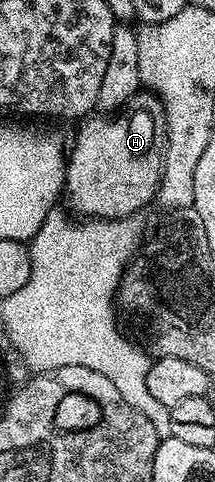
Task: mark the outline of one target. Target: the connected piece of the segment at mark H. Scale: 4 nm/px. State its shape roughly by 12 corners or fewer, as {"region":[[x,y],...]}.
{"region":[[142,90],[93,114],[67,152],[64,195],[119,220],[161,187],[165,108]]}

